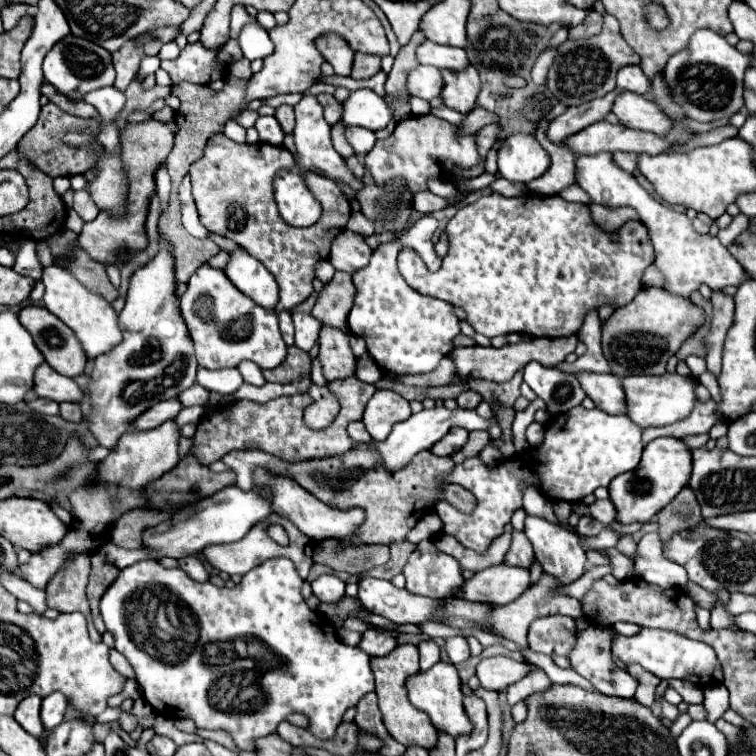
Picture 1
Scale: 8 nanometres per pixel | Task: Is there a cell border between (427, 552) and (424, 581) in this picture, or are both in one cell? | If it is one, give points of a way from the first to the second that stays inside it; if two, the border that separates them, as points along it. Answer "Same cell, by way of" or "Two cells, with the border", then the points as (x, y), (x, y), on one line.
Same cell, by way of (421, 567)

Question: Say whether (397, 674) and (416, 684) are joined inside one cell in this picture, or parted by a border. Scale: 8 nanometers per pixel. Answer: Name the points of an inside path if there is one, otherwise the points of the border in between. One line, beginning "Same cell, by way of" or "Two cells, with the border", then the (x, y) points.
Two cells, with the border (422, 670), (420, 673), (411, 675), (407, 679), (406, 686), (409, 701), (419, 711), (424, 711), (428, 715), (431, 725), (434, 725), (438, 732)

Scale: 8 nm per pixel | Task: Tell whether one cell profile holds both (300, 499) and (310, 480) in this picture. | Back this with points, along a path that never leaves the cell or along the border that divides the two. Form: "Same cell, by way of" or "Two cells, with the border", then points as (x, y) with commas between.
Two cells, with the border (270, 473), (294, 479), (305, 491), (311, 492), (311, 495), (320, 499), (329, 507), (340, 510)

